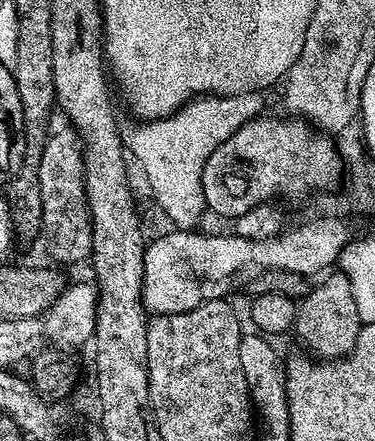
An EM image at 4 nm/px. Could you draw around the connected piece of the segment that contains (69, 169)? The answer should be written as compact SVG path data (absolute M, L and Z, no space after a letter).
M71 125L53 129L35 163L36 179L42 196L42 227L48 233L48 250L53 263L76 264L91 257L93 246L92 218L85 194L84 152L79 135Z

